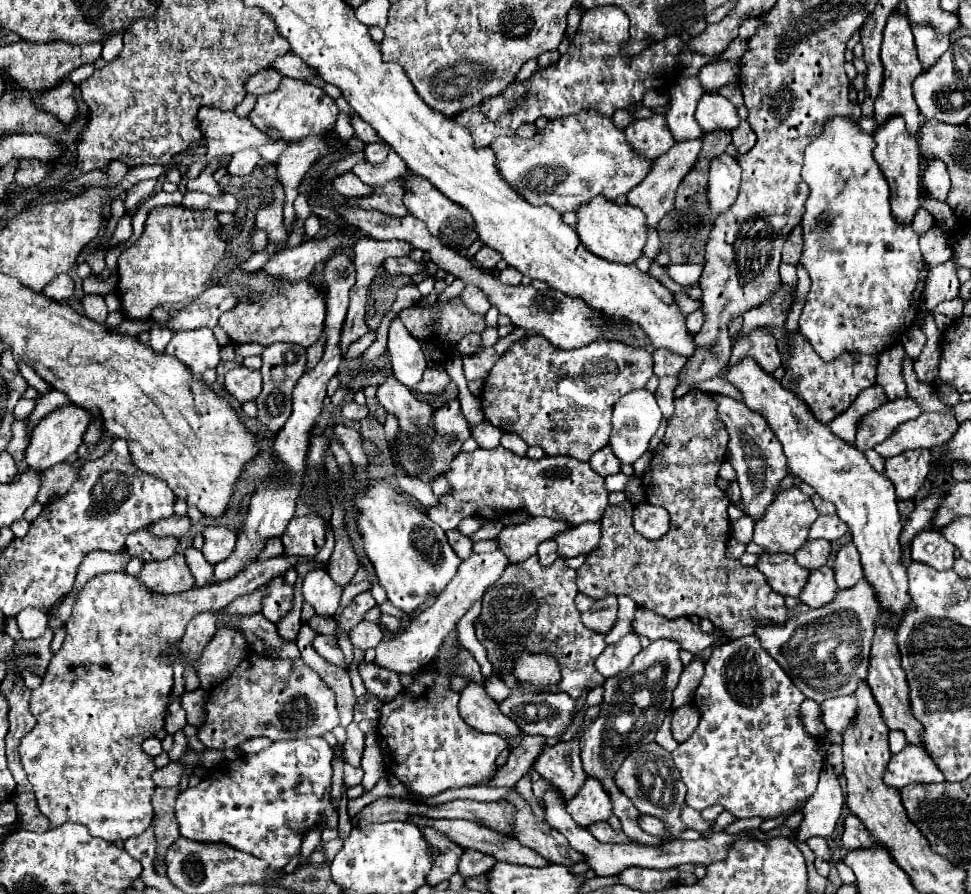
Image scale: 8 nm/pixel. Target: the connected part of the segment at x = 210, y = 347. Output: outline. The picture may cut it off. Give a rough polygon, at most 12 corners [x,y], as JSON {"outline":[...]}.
{"outline":[[210,328],[174,334],[166,354],[196,376],[220,364]]}

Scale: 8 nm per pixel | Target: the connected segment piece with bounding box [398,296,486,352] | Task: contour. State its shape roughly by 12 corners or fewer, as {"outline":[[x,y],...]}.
{"outline":[[460,296],[398,314],[408,332],[440,350],[486,328]]}

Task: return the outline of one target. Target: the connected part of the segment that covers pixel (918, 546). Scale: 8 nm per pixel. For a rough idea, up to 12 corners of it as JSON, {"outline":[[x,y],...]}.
{"outline":[[934,530],[916,534],[912,560],[952,570],[954,546]]}

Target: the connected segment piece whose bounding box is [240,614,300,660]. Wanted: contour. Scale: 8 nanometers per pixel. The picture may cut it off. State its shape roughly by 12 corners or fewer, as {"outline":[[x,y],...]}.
{"outline":[[262,614],[240,628],[252,652],[280,660],[300,658],[296,642],[280,638]]}

